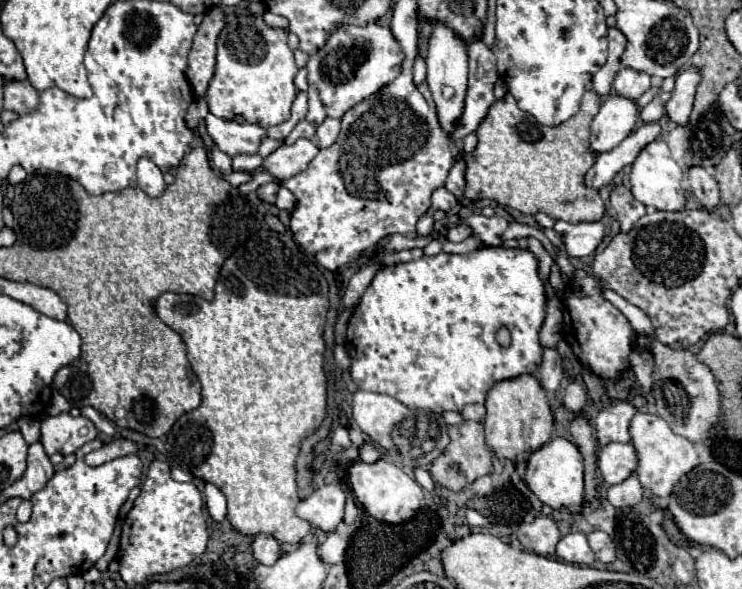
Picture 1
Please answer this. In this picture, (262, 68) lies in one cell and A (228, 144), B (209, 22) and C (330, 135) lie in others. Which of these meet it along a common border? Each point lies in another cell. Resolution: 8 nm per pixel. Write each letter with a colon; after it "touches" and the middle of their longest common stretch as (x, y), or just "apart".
A: touches (219, 116)
B: touches (215, 59)
C: apart

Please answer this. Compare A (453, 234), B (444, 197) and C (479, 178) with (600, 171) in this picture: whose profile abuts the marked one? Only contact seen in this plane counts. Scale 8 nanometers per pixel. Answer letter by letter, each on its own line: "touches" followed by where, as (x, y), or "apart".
A: apart
B: apart
C: touches (585, 175)

